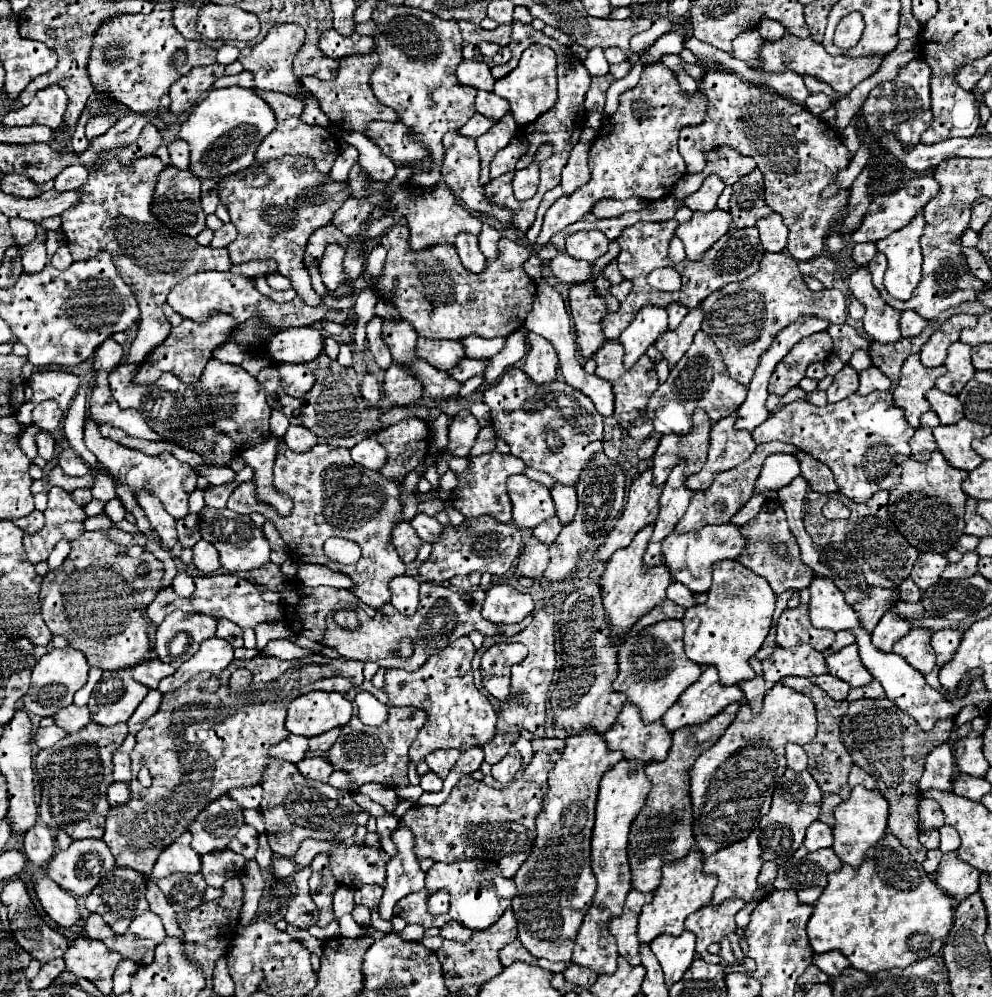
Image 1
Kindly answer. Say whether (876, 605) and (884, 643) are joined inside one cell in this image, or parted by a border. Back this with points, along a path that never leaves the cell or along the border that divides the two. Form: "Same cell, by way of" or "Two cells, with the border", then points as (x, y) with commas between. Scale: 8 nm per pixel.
Two cells, with the border (871, 633), (874, 631), (874, 628), (878, 625), (880, 618), (882, 618), (882, 616), (884, 616), (886, 612), (889, 612), (893, 609)

